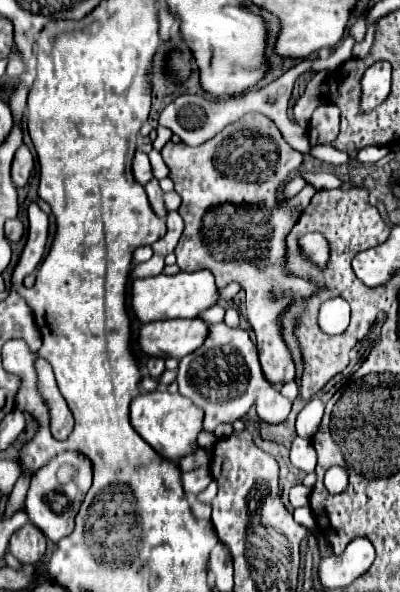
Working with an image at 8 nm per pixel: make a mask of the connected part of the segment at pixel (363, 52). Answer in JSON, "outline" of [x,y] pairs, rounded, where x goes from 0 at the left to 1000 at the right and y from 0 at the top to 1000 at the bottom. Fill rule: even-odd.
{"outline":[[[930,35],[930,39],[920,42],[915,66],[910,66],[905,73],[885,76],[885,96],[895,96],[895,100],[910,100],[910,96],[920,96],[920,90],[925,90],[925,79],[930,79],[930,73],[935,73],[935,52],[940,52],[940,39],[945,39],[945,35]]]}

